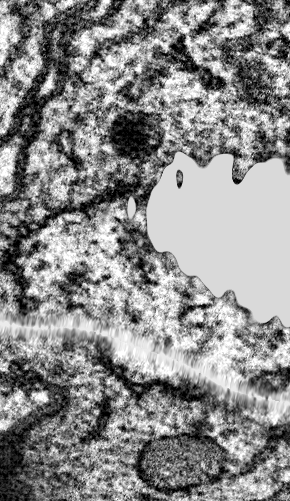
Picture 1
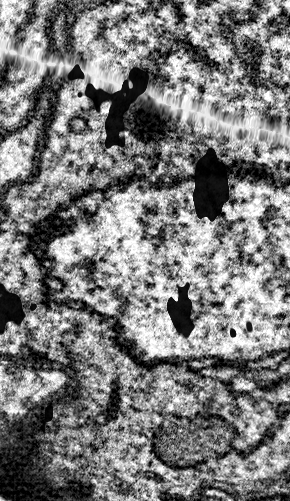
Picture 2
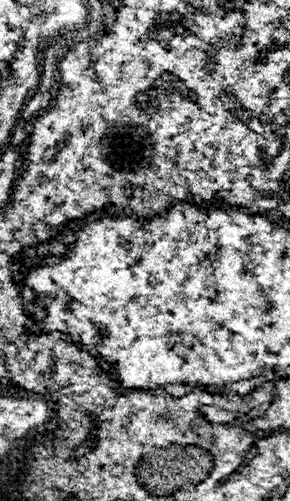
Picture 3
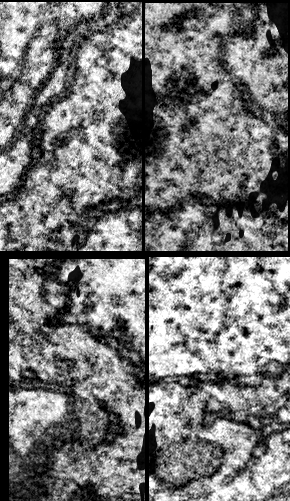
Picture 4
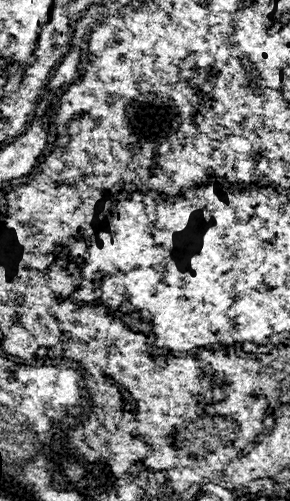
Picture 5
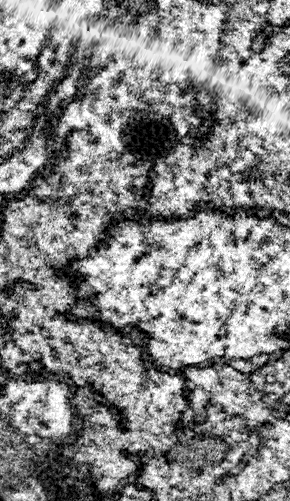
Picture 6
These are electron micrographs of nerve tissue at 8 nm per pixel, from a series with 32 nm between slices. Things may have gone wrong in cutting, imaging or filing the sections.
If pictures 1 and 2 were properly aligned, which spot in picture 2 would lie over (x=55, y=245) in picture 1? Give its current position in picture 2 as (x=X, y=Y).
(x=73, y=229)

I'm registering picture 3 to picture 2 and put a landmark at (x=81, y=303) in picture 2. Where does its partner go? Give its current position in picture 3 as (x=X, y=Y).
(x=57, y=334)

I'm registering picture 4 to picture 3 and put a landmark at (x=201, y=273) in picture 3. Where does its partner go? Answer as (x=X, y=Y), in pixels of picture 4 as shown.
(x=217, y=269)

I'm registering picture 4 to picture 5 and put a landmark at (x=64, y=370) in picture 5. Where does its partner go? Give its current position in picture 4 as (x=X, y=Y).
(x=55, y=392)

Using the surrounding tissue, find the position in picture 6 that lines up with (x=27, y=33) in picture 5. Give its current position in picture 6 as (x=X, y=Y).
(x=26, y=49)

